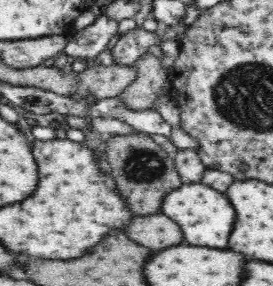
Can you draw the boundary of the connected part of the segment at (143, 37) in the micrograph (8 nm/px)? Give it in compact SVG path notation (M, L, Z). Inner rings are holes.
M124 25L116 44L110 49L114 65L135 68L136 62L150 52L152 46L161 46L162 38L155 31Z

